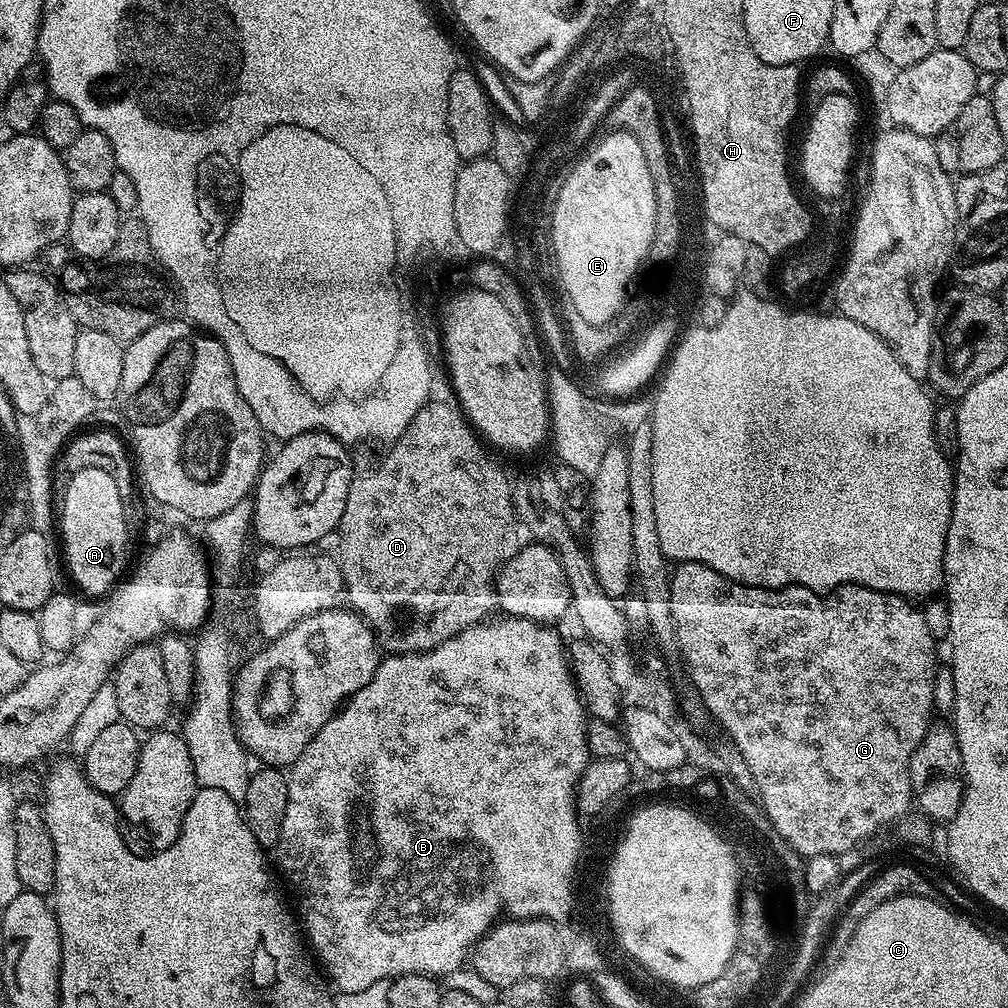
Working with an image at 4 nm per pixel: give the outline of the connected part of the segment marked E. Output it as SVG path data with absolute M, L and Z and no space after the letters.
M608 132L605 137L589 156L581 155L563 177L552 210L550 233L550 245L563 288L569 294L569 305L579 305L580 312L592 321L608 319L619 300L629 295L628 283L635 278L636 271L641 271L643 258L653 246L656 213L655 182L651 180L649 153L630 132Z

